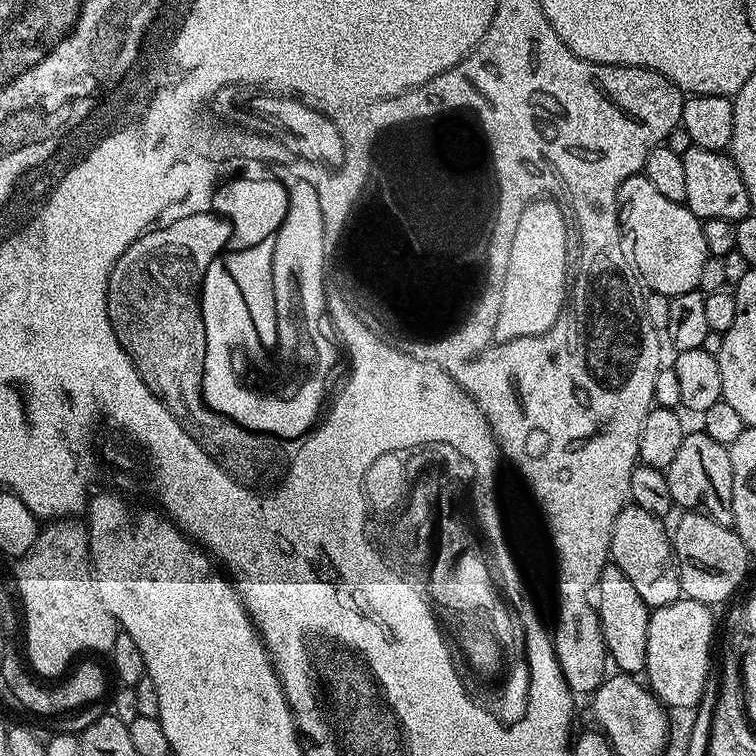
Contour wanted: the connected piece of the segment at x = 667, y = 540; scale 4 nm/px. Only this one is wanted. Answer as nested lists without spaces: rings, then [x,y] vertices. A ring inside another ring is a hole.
[[[625,510],[618,514],[614,534],[610,538],[611,563],[630,578],[631,585],[638,590],[639,597],[649,609],[675,605],[682,596],[676,557],[672,555],[672,537],[669,529],[664,529],[664,523],[661,517],[648,512]]]

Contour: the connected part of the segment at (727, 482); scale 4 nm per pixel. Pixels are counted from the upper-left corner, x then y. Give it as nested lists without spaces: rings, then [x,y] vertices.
[[[703,431],[687,433],[673,462],[667,467],[664,479],[668,482],[673,503],[684,510],[701,508],[705,515],[719,525],[733,525],[733,466],[729,447],[718,443]]]

